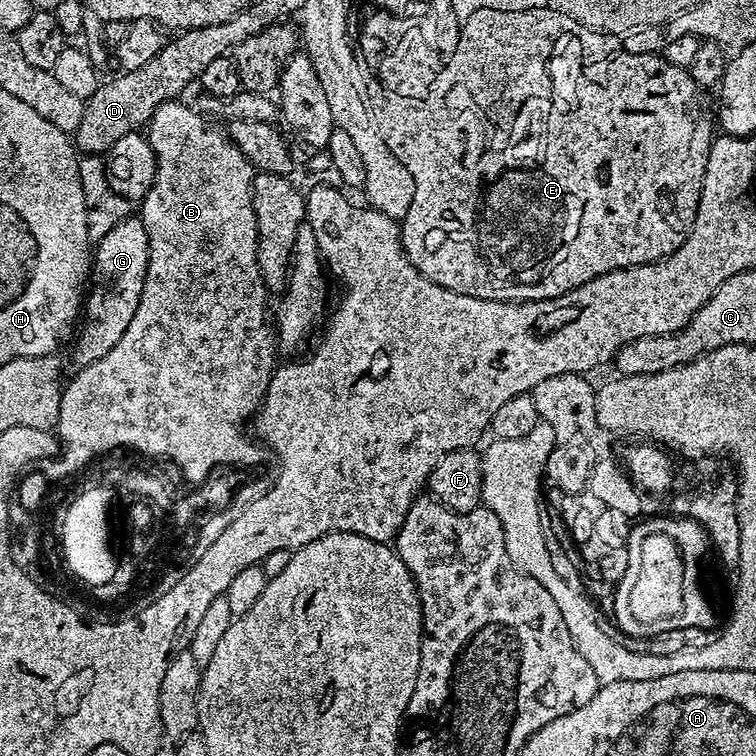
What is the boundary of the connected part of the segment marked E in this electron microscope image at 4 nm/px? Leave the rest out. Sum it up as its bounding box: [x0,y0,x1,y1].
[379,7,714,301]

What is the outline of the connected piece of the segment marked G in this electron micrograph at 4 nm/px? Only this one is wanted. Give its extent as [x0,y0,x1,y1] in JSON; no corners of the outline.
[72,218,150,366]

